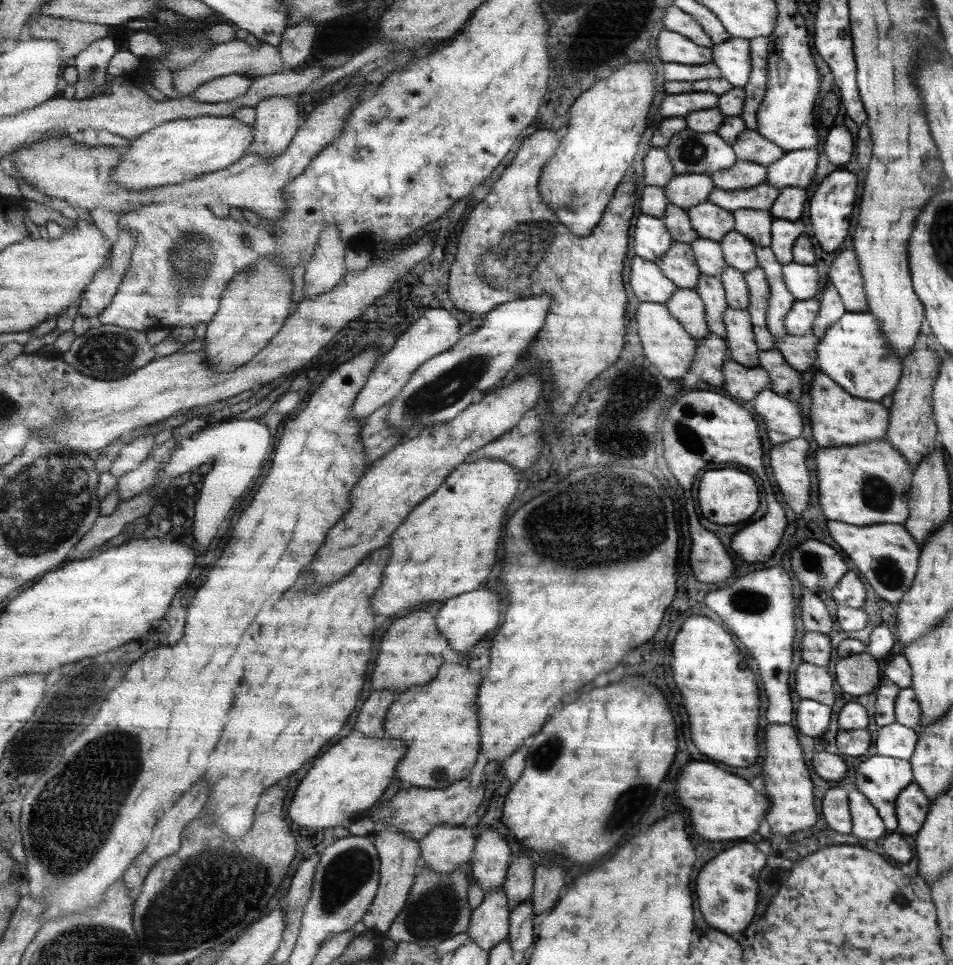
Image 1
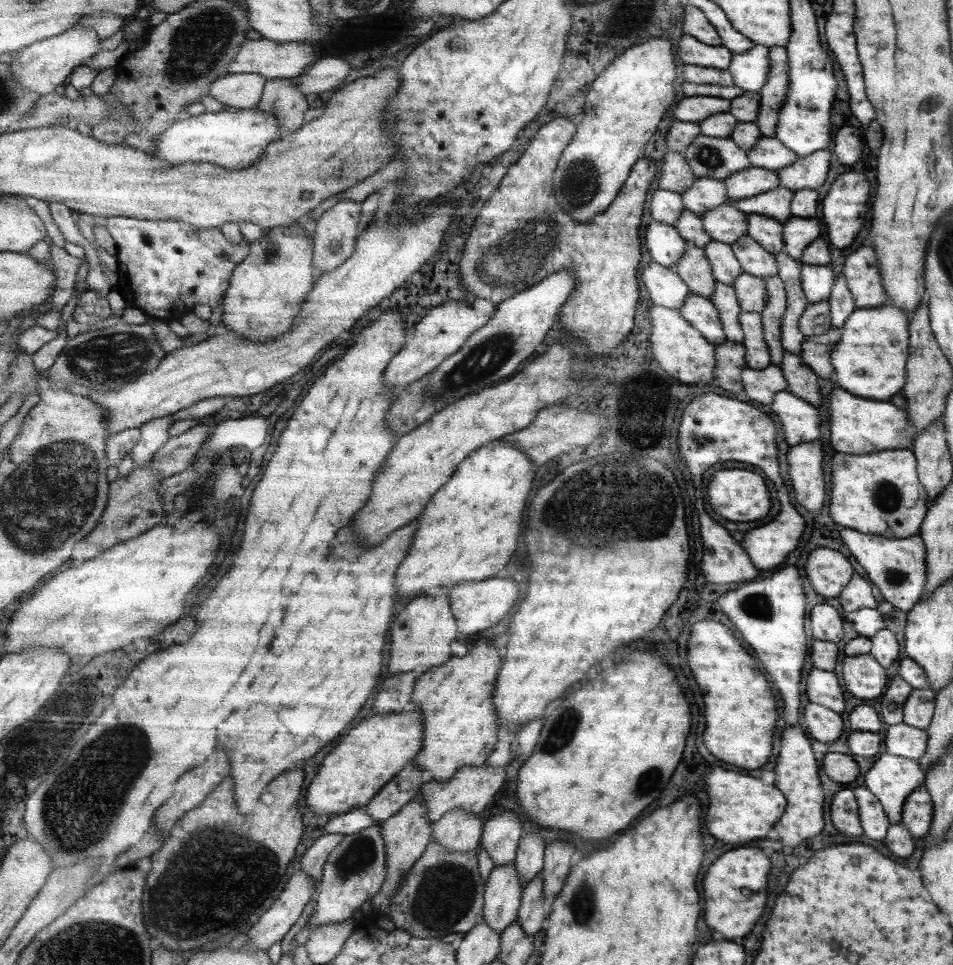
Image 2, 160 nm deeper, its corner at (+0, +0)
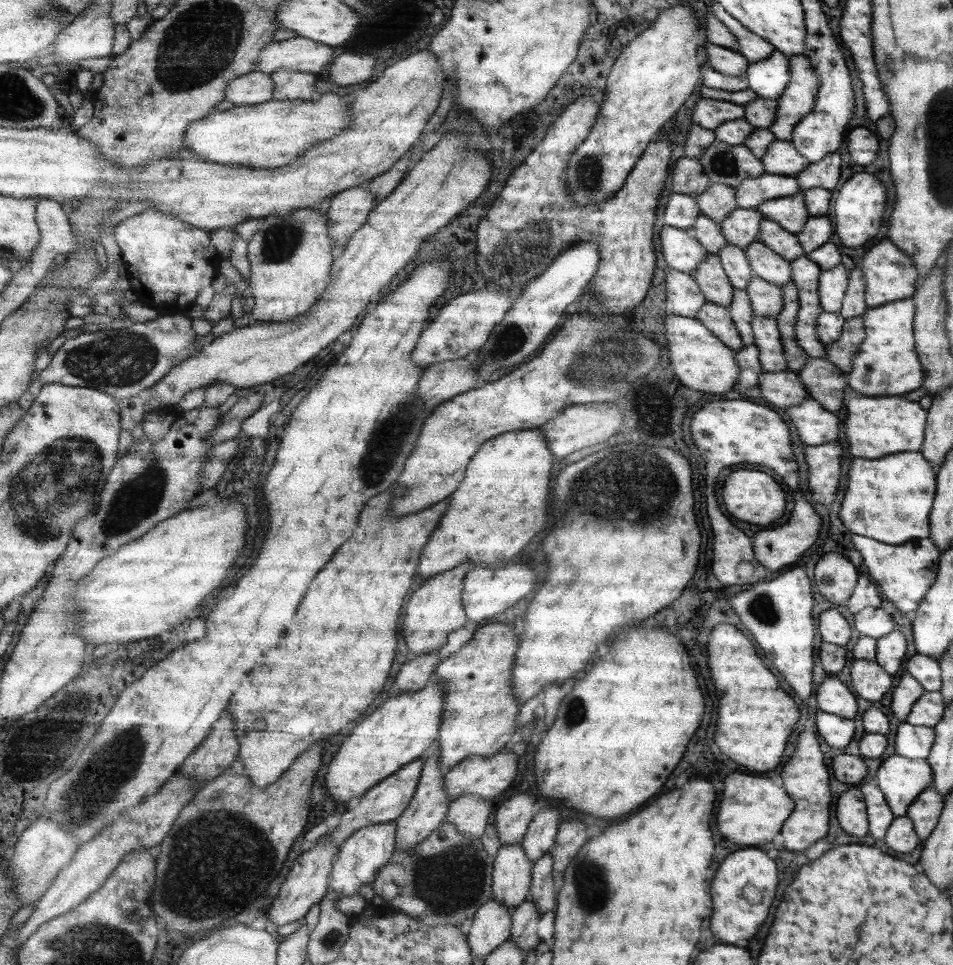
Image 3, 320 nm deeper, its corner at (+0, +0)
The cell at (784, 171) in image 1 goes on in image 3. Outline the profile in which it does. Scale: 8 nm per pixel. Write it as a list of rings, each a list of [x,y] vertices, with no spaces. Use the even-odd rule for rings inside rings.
[[[838,152],[826,154],[819,162],[809,163],[795,178],[800,183],[801,190],[809,188],[824,188],[825,190],[833,190],[837,186],[837,179],[840,174],[844,173],[841,169],[843,166],[843,156]]]

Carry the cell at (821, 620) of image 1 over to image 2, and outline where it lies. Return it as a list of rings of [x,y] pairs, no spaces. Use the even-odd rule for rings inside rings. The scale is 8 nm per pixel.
[[[825,602],[818,603],[810,610],[809,633],[811,639],[825,642],[839,642],[843,636],[841,630],[841,618],[835,608]]]

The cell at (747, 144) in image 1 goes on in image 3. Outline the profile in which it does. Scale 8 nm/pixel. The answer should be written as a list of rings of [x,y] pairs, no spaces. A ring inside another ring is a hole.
[[[779,139],[772,141],[760,161],[765,173],[789,177],[797,176],[810,163],[795,150],[791,142]]]

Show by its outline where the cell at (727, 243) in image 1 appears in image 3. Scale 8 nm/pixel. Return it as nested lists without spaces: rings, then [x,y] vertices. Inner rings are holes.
[[[761,241],[752,242],[743,250],[754,276],[778,287],[787,285],[792,280],[791,264]]]

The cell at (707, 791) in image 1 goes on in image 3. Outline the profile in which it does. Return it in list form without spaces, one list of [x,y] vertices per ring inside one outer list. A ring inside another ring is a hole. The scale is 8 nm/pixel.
[[[729,774],[723,782],[723,796],[717,806],[717,812],[719,812],[717,816],[719,832],[729,842],[743,844],[743,846],[757,846],[757,844],[771,842],[771,838],[779,834],[783,822],[793,812],[793,802],[787,798],[783,788],[773,786],[773,782],[767,778]]]

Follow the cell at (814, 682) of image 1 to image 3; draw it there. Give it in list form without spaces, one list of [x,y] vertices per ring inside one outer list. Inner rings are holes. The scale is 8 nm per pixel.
[[[835,676],[821,679],[817,687],[817,702],[820,711],[834,714],[841,718],[852,719],[857,710],[855,694],[851,692]]]

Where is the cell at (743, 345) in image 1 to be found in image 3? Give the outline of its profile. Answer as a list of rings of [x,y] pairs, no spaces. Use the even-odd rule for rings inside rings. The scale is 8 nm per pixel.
[[[757,316],[752,320],[754,344],[759,351],[758,359],[763,372],[787,371],[788,363],[784,357],[780,329],[776,320]]]

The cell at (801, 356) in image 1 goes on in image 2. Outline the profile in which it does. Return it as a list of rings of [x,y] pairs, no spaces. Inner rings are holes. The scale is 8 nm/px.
[[[831,327],[821,335],[804,337],[802,353],[797,354],[819,378],[833,379],[833,365],[830,352],[834,344],[841,340],[841,328]]]

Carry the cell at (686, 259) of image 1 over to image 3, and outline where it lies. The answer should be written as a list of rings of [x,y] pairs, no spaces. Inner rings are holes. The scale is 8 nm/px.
[[[709,254],[691,276],[707,302],[728,308],[734,288],[721,267],[719,255]]]

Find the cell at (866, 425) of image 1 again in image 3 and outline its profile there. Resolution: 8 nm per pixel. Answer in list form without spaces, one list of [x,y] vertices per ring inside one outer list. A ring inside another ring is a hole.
[[[851,394],[845,401],[844,437],[856,458],[879,459],[891,454],[919,452],[924,445],[927,411],[906,396],[866,397]]]

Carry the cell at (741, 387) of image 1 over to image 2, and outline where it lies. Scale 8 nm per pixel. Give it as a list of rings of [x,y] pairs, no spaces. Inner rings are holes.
[[[770,364],[763,370],[742,368],[740,372],[743,392],[753,401],[762,406],[772,403],[776,392],[786,390],[786,382],[779,366]]]

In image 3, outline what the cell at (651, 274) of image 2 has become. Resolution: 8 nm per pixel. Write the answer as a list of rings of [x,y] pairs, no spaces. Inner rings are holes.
[[[667,268],[665,275],[667,314],[685,318],[696,318],[697,313],[706,303],[698,284],[691,275]]]

